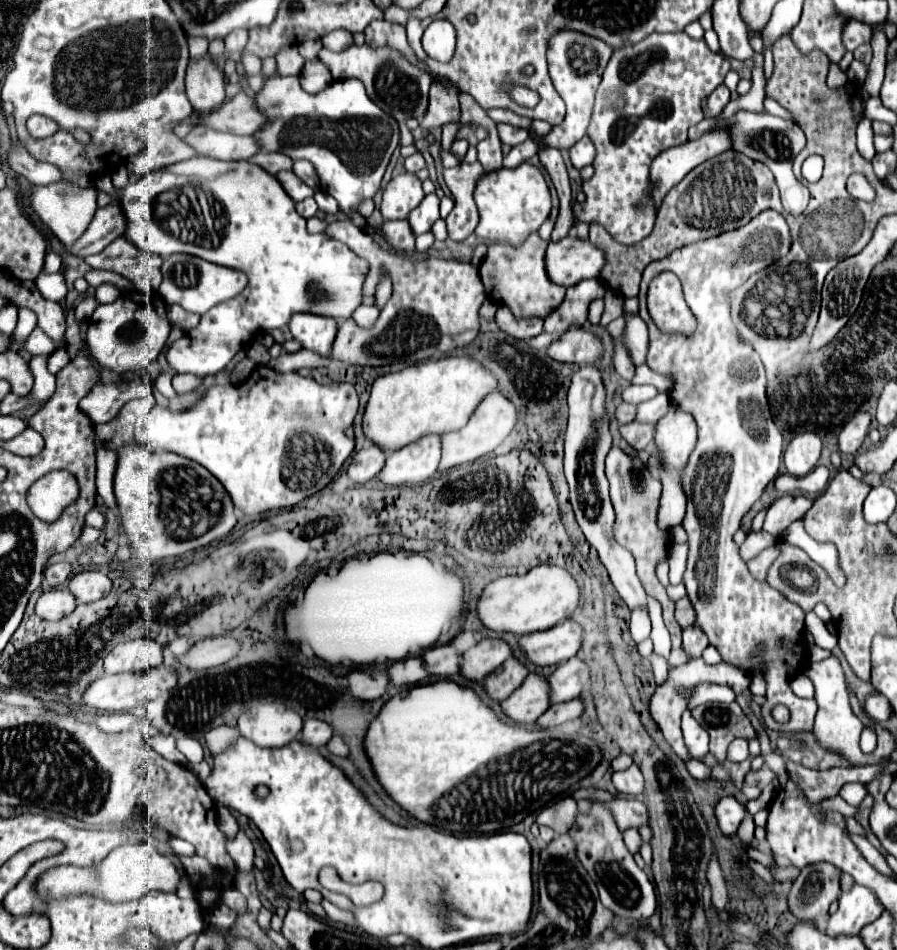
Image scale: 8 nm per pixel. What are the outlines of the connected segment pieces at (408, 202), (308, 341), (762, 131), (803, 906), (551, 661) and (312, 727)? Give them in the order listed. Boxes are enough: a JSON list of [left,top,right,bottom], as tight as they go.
[[381,173,425,221],[289,313,337,357],[733,111,805,185],[787,863,841,921],[517,619,583,667],[301,719,331,749]]

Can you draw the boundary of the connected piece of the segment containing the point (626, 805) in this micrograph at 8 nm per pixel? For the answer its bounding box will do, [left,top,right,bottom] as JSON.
[607,799,649,831]

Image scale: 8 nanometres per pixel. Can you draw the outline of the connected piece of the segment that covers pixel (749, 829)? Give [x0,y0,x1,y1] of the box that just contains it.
[737,809,755,843]

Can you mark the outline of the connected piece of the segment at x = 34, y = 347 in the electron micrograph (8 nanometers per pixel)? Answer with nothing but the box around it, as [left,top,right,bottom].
[9,327,65,355]

